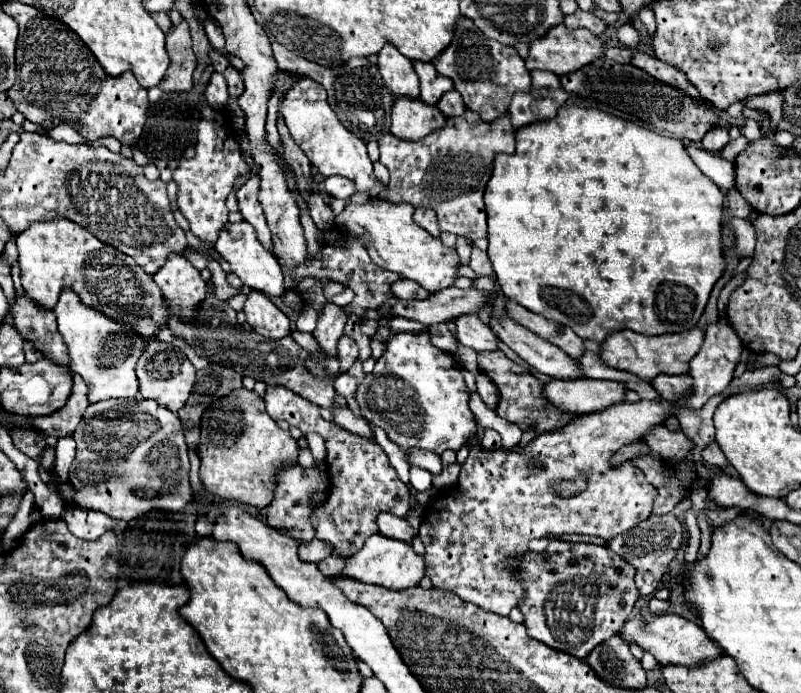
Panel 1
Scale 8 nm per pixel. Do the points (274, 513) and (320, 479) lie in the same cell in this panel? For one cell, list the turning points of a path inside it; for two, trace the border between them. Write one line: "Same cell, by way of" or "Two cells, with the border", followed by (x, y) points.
Same cell, by way of (294, 495)

